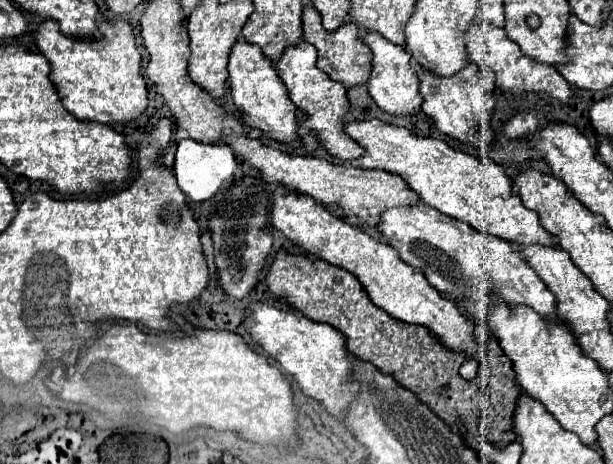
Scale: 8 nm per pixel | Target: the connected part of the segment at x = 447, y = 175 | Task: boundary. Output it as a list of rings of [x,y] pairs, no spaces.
[[[378,118],[354,120],[344,124],[346,134],[364,148],[364,154],[348,164],[356,168],[380,168],[402,176],[420,200],[446,216],[462,220],[480,232],[488,232],[518,244],[556,244],[554,238],[540,226],[538,214],[524,208],[518,194],[512,192],[512,182],[490,158],[474,158],[450,148],[444,140],[416,136],[408,128],[386,124]]]

